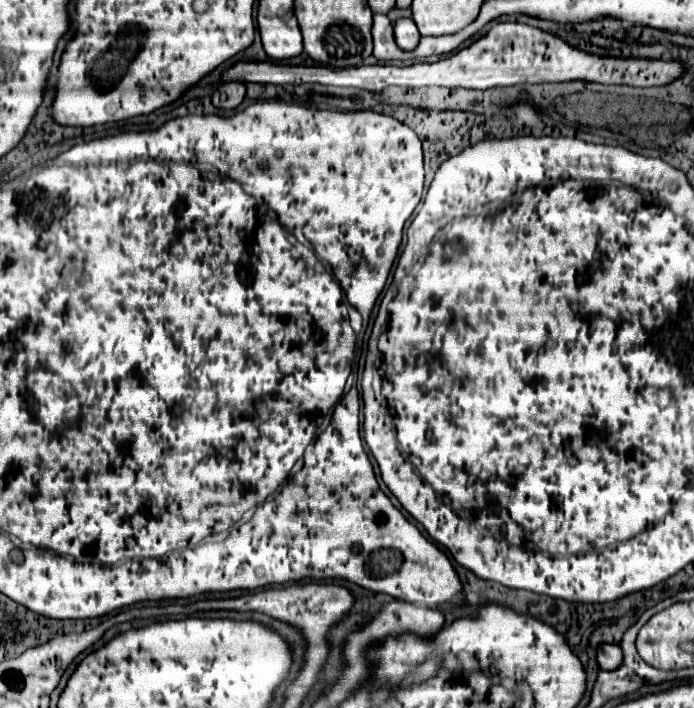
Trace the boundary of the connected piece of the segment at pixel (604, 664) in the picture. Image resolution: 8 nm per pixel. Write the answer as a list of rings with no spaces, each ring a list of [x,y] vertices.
[[[603,644],[597,652],[597,660],[603,670],[617,670],[623,664],[623,650],[615,644]]]

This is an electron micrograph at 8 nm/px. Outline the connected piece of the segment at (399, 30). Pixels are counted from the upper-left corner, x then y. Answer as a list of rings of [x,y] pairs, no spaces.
[[[401,18],[393,24],[395,28],[395,40],[397,40],[397,46],[403,48],[403,50],[413,50],[417,44],[419,44],[419,30],[415,28],[415,22],[411,18]]]

